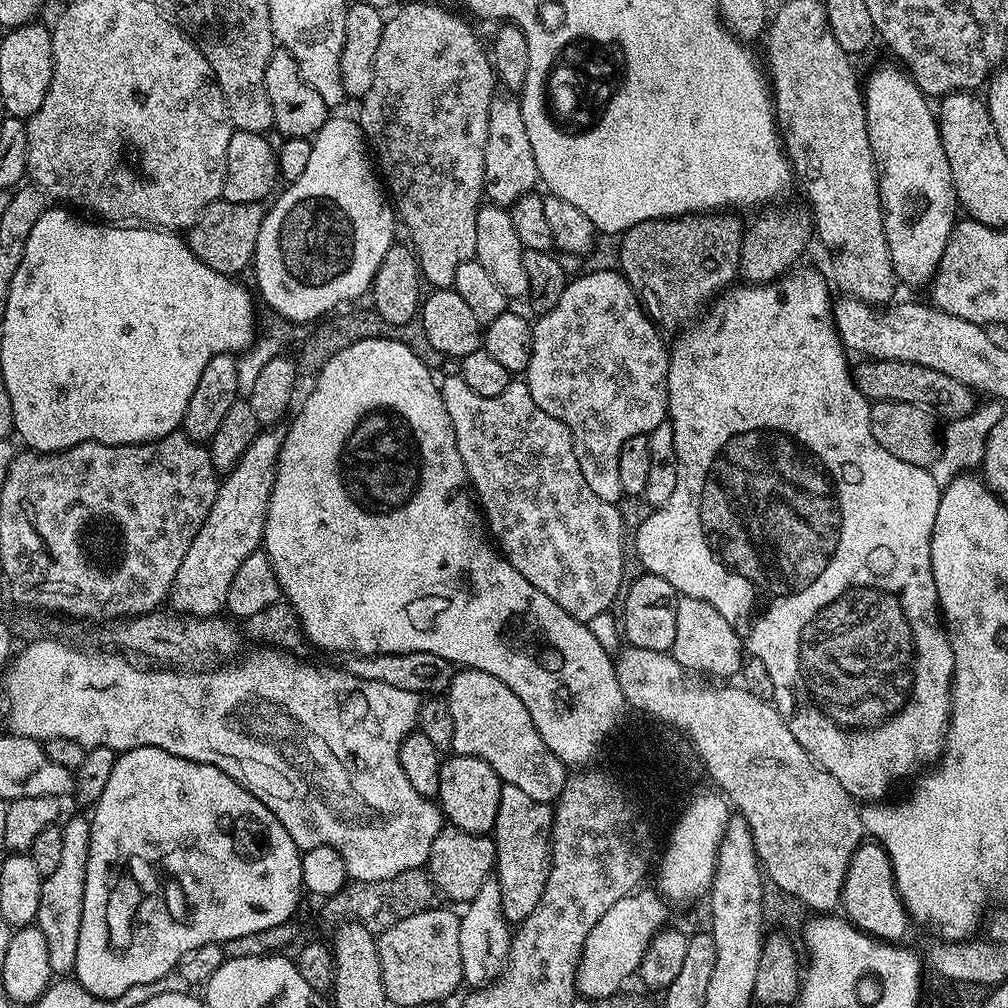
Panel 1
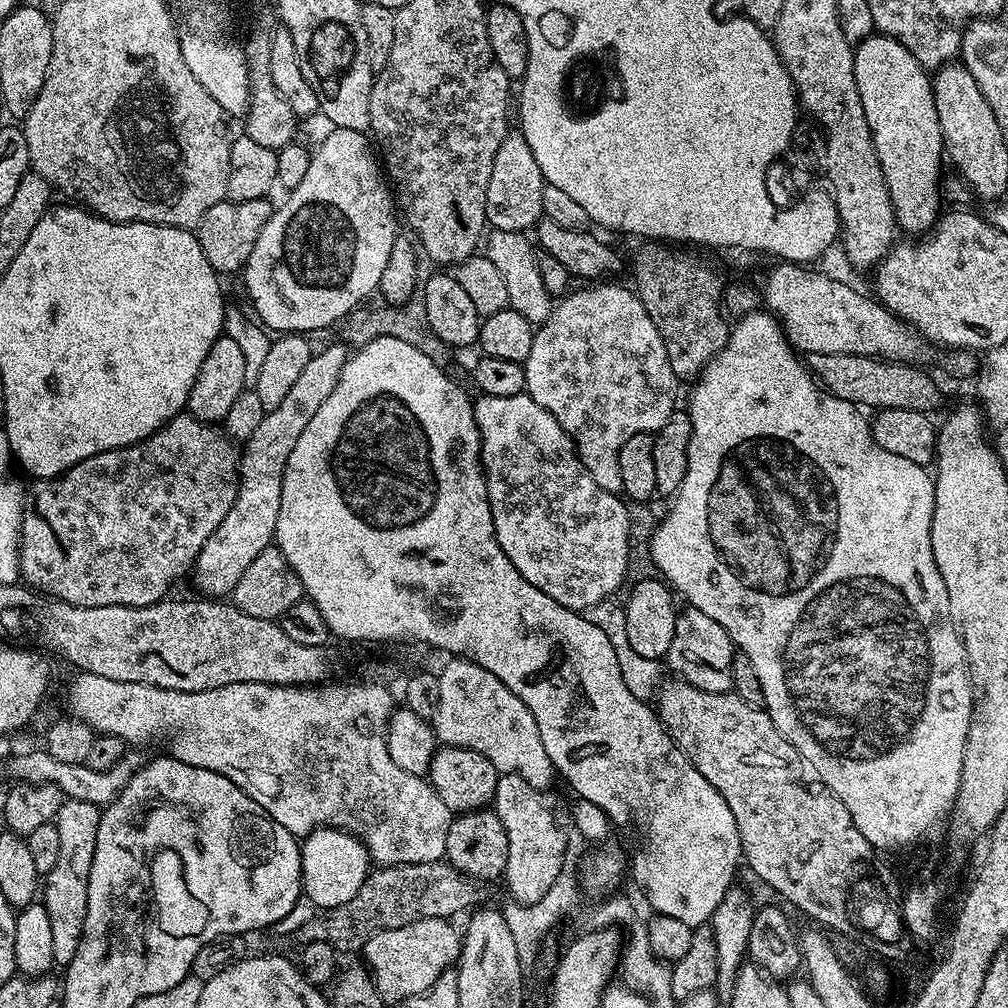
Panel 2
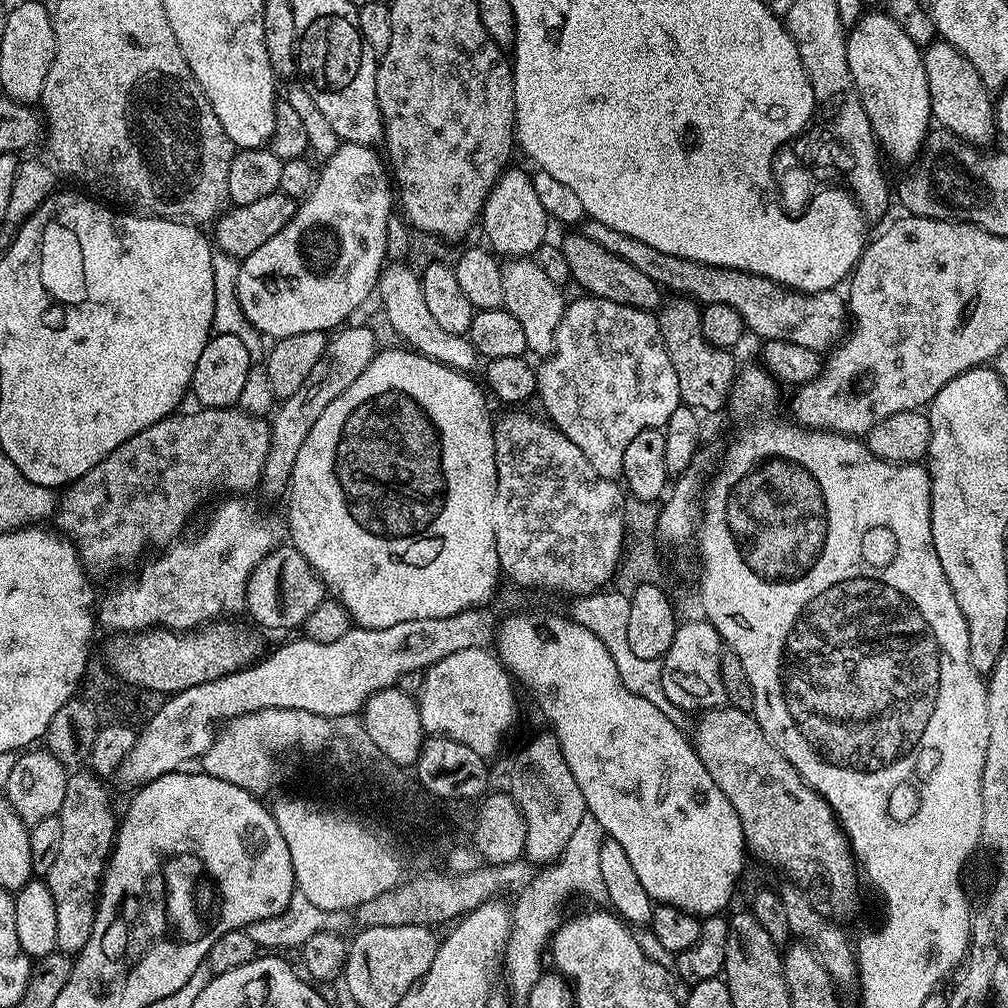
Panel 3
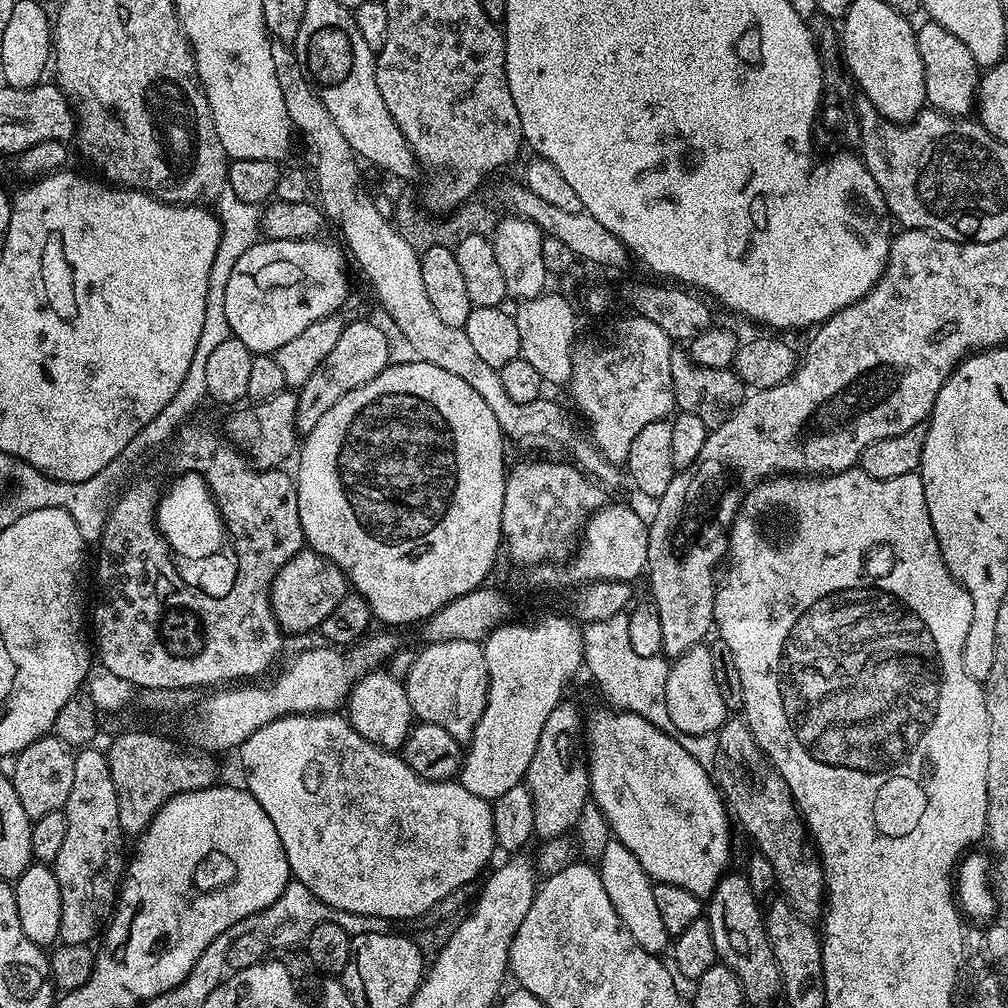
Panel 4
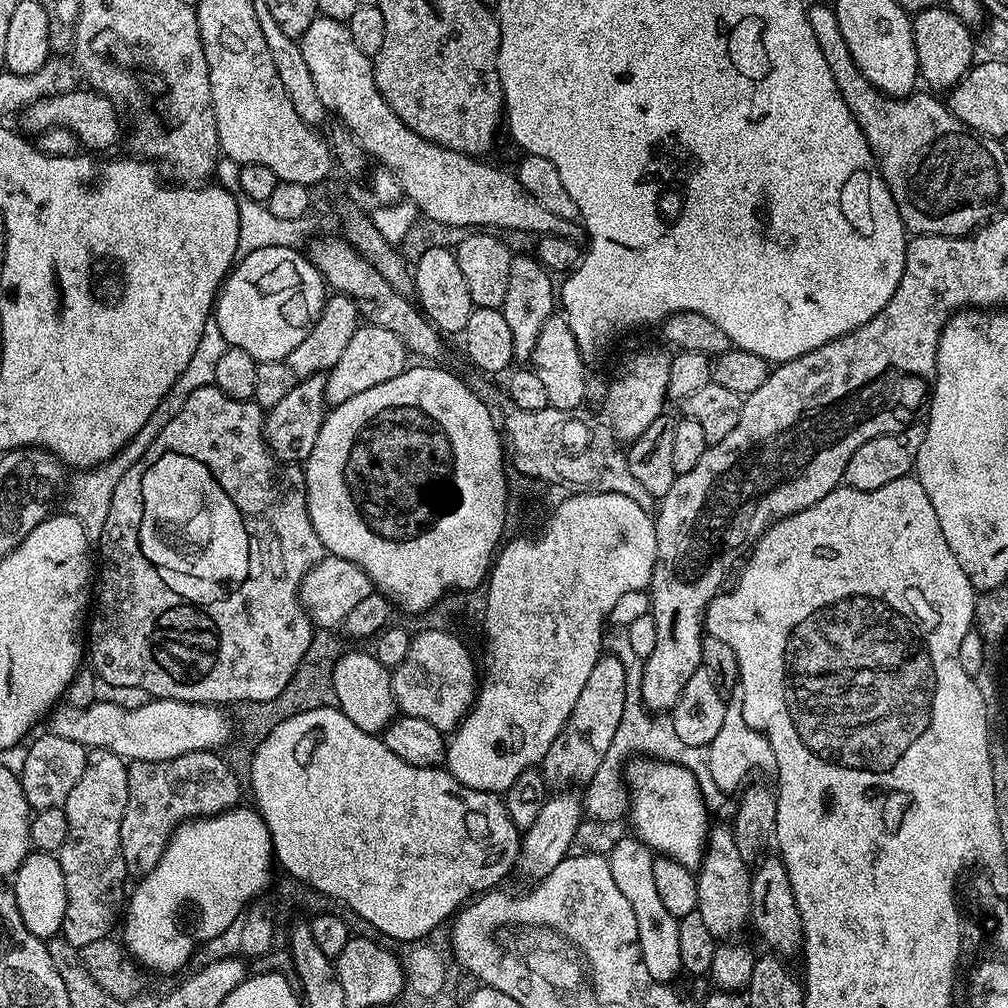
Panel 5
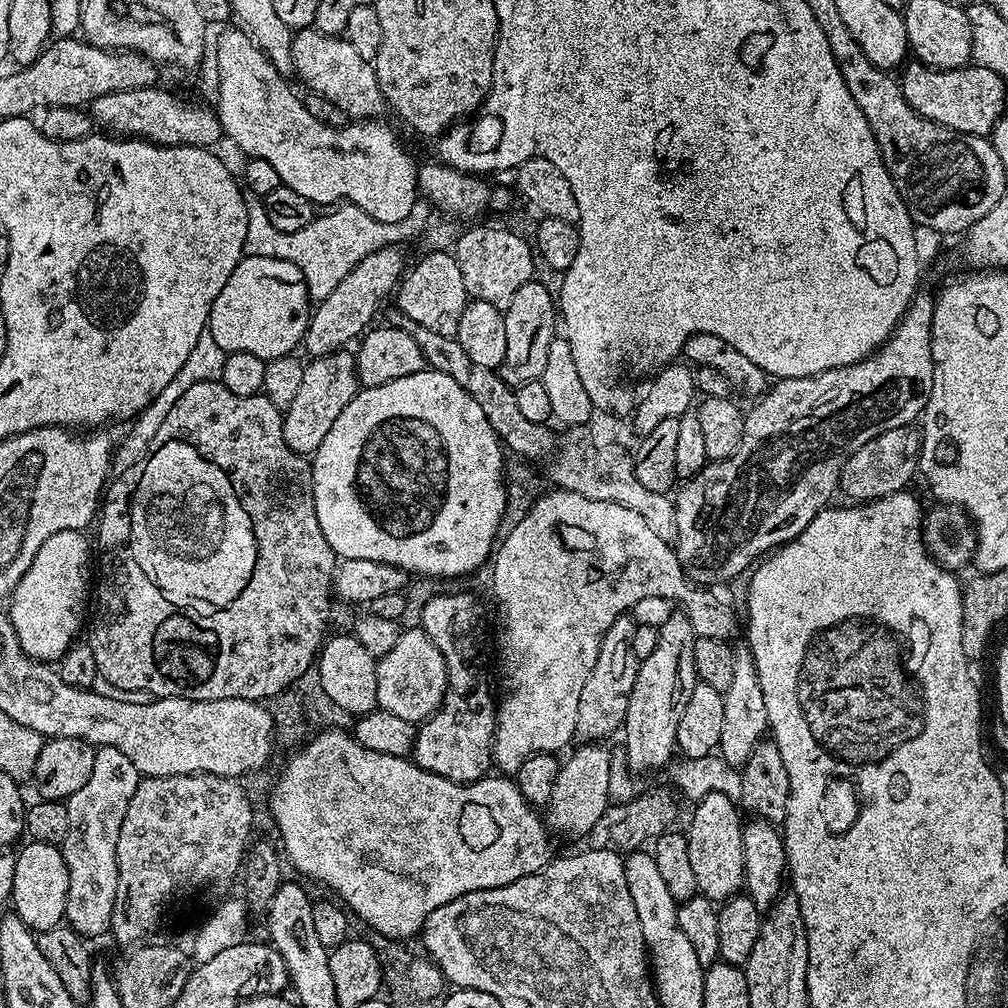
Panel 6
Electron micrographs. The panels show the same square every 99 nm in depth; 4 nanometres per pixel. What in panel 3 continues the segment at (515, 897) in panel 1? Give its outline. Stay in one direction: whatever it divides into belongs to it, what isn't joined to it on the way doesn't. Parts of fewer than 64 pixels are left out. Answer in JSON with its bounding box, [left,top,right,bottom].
[508,736,586,866]

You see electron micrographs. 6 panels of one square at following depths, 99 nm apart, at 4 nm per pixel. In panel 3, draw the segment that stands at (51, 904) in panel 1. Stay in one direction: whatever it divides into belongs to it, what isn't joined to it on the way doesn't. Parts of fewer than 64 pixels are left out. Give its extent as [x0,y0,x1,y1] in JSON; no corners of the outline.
[46,770,118,953]

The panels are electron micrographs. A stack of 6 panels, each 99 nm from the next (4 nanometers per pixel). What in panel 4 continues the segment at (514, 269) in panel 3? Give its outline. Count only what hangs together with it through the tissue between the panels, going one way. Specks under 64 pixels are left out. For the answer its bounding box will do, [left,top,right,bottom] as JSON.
[515,294,578,385]

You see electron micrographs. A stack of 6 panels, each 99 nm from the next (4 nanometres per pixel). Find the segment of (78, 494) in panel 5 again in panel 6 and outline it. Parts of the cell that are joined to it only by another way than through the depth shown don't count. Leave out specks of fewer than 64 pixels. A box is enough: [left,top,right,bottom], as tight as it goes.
[112,330,225,474]

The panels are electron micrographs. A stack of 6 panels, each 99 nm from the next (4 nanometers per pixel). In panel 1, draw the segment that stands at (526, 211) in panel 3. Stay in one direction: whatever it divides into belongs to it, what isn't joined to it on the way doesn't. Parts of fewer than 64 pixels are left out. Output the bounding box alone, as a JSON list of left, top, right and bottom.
[484,94,538,209]

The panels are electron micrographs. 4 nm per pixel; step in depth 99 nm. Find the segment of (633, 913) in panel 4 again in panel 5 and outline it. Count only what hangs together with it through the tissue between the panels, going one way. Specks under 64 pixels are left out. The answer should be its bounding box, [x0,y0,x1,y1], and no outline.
[606,834,682,984]

